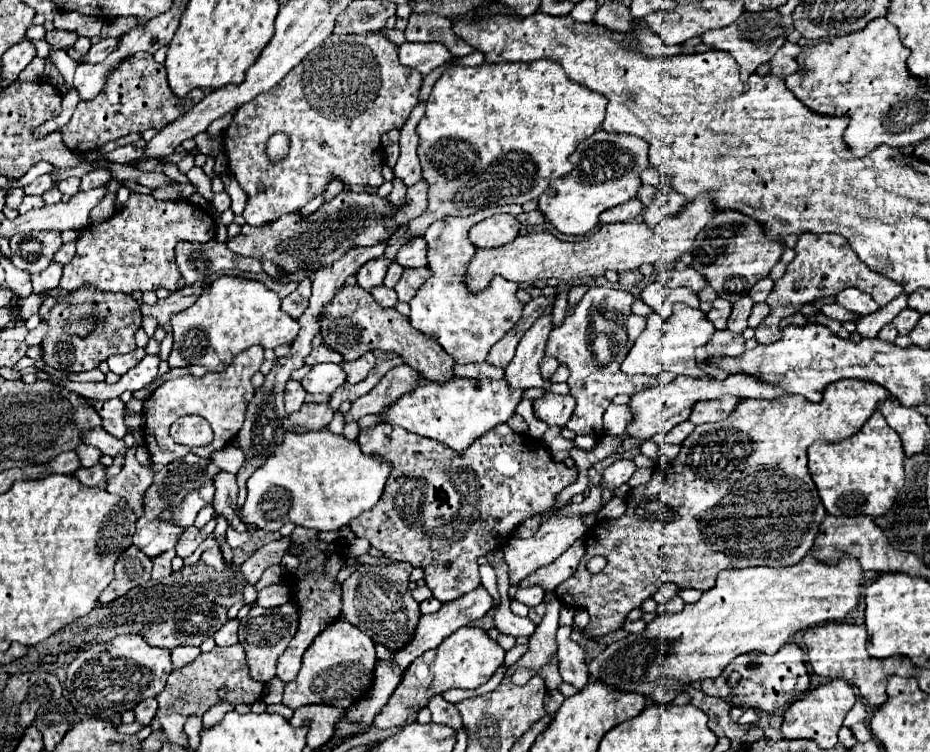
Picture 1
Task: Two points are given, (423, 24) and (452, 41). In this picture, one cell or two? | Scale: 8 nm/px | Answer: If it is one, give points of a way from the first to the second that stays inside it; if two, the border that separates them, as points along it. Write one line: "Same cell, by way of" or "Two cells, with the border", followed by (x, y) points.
Same cell, by way of (438, 33)

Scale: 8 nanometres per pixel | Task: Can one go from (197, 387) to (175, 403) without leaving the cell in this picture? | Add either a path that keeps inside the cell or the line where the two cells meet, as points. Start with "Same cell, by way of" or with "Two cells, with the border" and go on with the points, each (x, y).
Same cell, by way of (185, 394)

